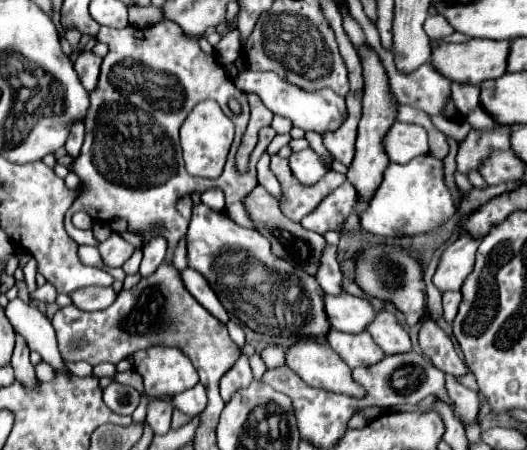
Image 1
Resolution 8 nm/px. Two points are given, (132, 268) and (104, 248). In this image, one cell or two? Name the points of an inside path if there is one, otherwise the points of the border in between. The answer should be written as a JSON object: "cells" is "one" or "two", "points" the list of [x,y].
{"cells":"two","points":[[122,268],[122,266],[125,264],[125,261],[127,261],[127,259],[131,257],[131,255],[135,252],[136,248]]}

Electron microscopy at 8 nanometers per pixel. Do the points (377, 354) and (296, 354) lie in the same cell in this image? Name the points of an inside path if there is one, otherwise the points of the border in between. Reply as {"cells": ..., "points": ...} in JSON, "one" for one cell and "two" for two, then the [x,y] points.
{"cells":"two","points":[[324,340],[352,370]]}

